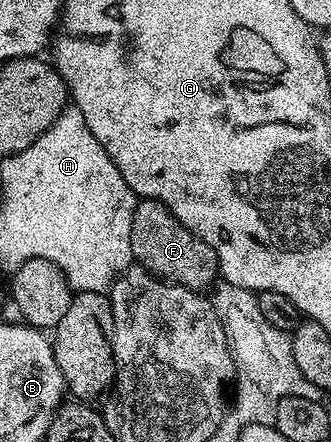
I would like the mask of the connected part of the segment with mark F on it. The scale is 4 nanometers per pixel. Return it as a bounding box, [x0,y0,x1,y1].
[131,198,220,292]

